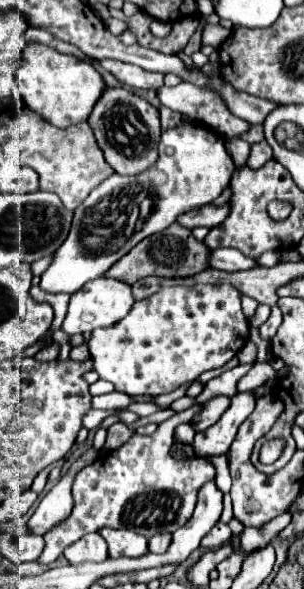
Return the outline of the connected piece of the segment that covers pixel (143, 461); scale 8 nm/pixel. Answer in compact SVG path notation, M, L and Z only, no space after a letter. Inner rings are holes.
M195 404L161 422L155 434L135 434L119 450L105 452L93 464L85 466L73 480L75 508L71 510L71 516L67 516L67 520L59 524L59 528L43 536L45 550L39 556L39 562L51 564L63 554L69 544L77 542L89 532L97 532L103 526L127 528L145 538L151 538L155 534L173 534L183 524L187 524L195 510L197 490L203 486L203 482L215 478L216 470L203 458L175 460L169 456L169 448L173 440L173 428L182 423L190 423L200 409L201 404Z

